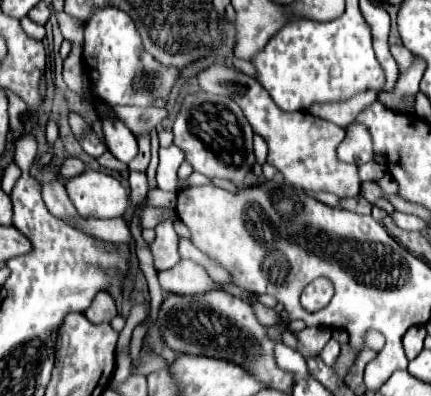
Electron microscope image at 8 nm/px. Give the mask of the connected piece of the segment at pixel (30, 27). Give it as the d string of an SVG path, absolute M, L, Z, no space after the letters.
M28 16L20 20L24 32L31 38L42 40L45 37L45 27L33 22Z

